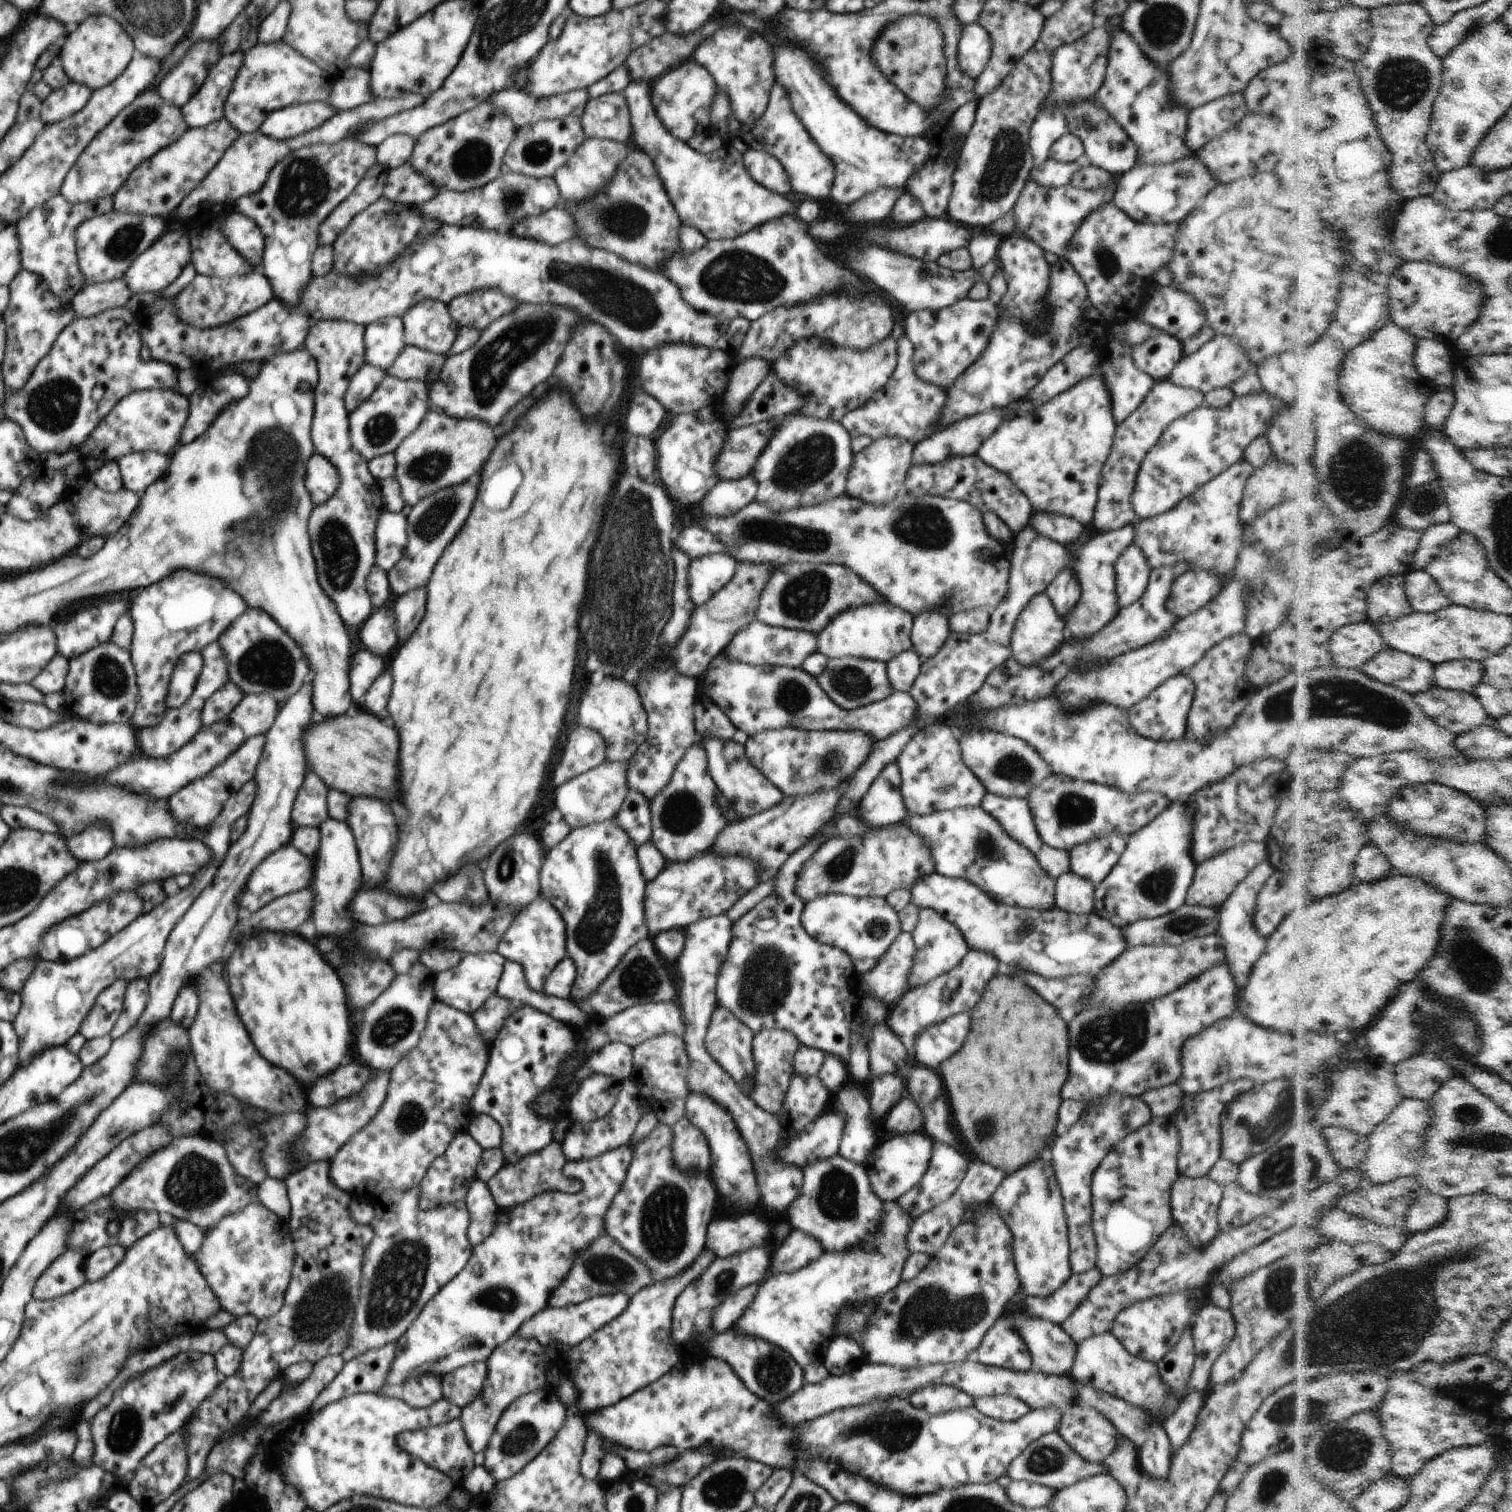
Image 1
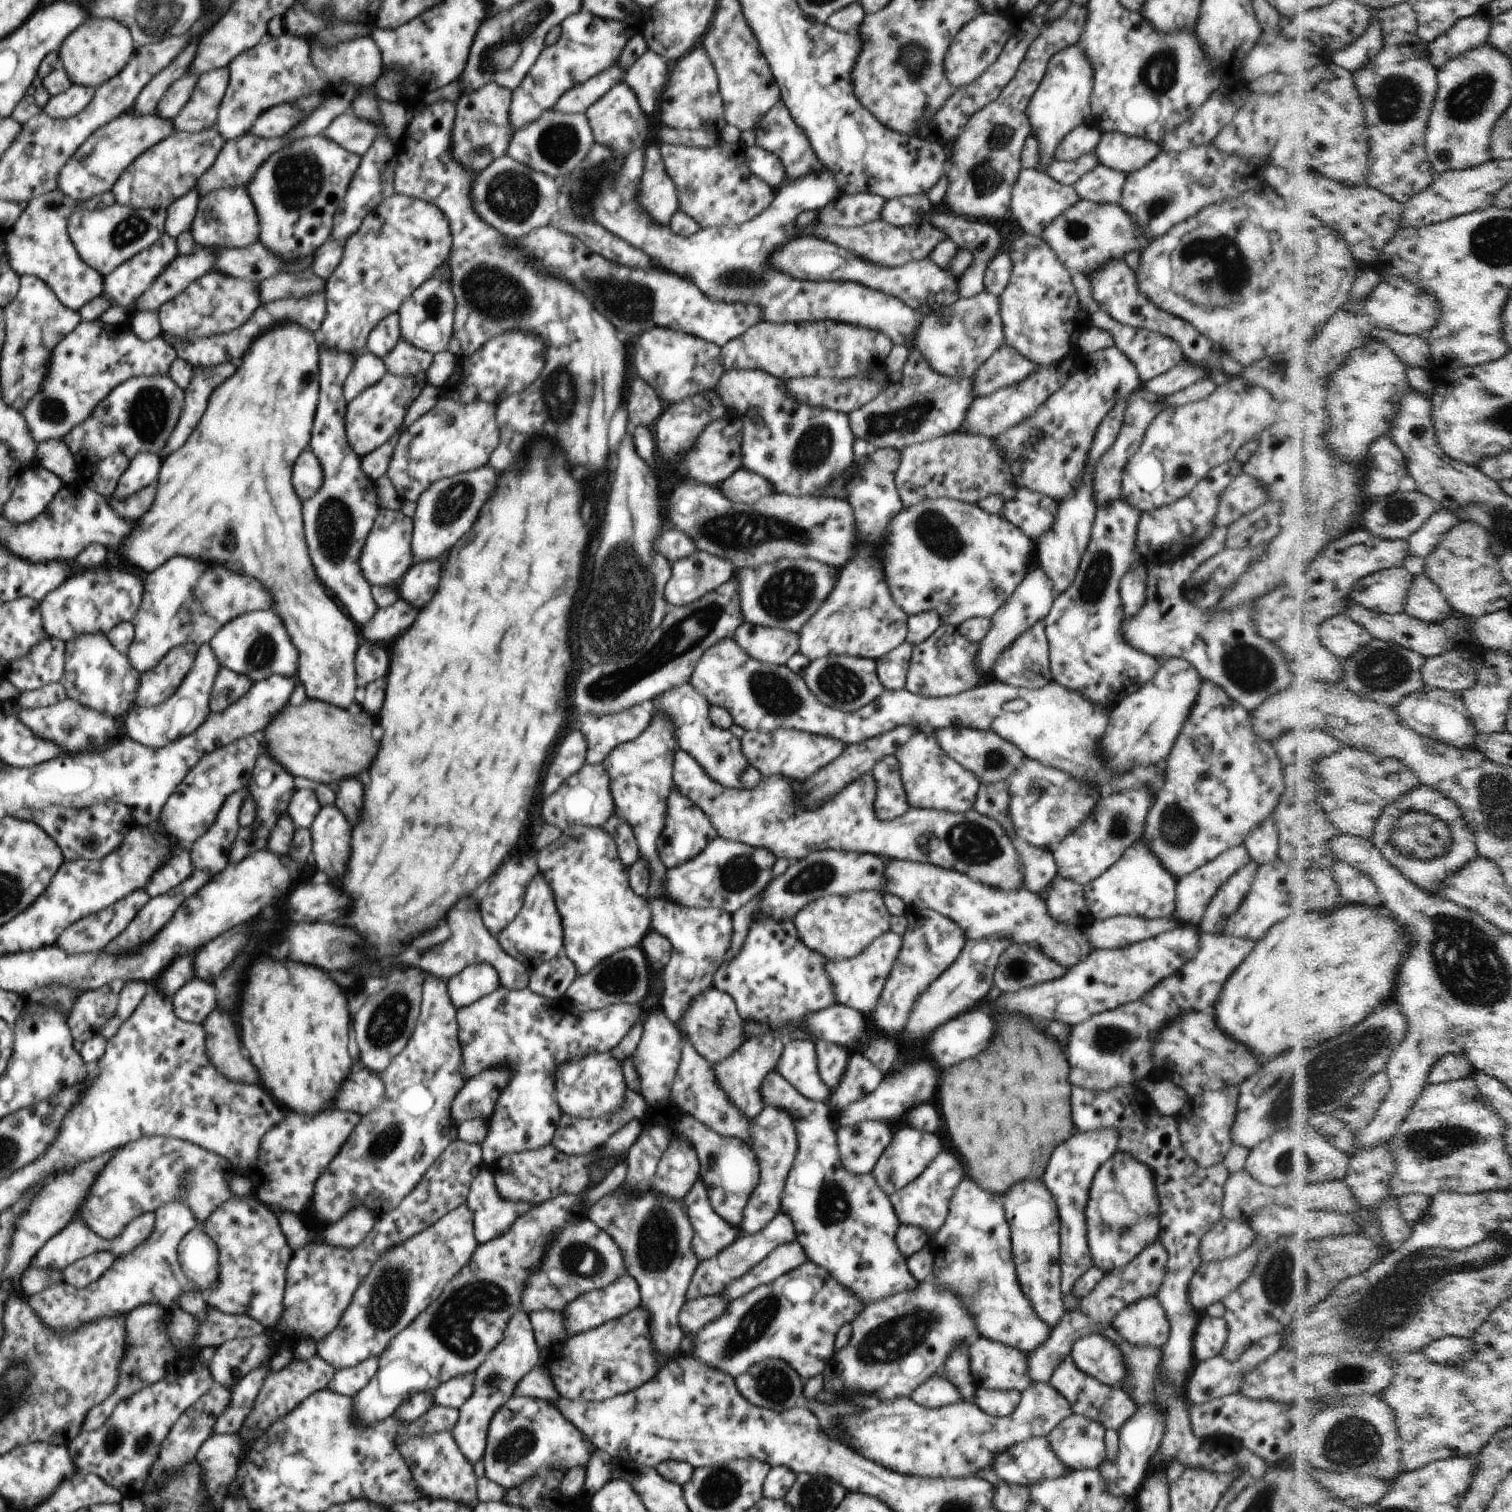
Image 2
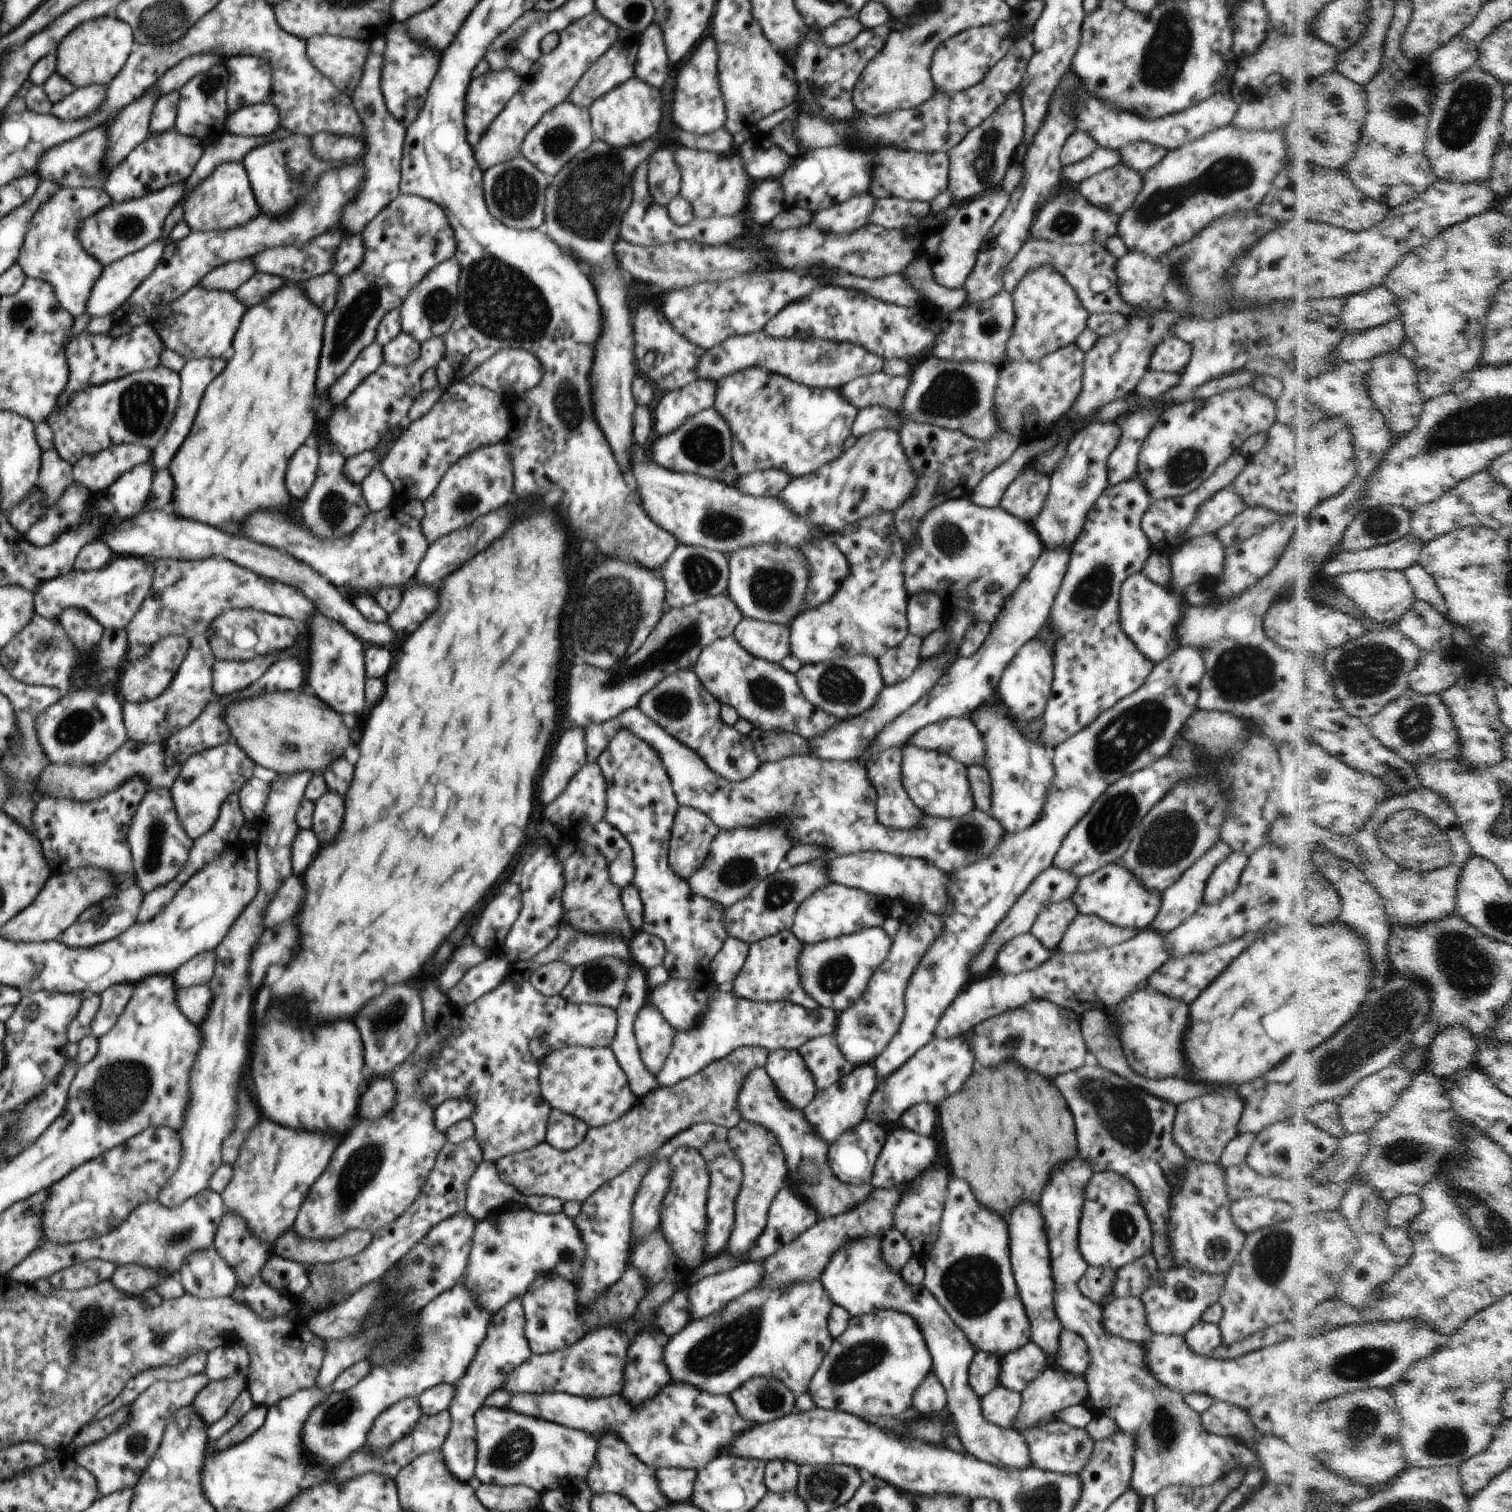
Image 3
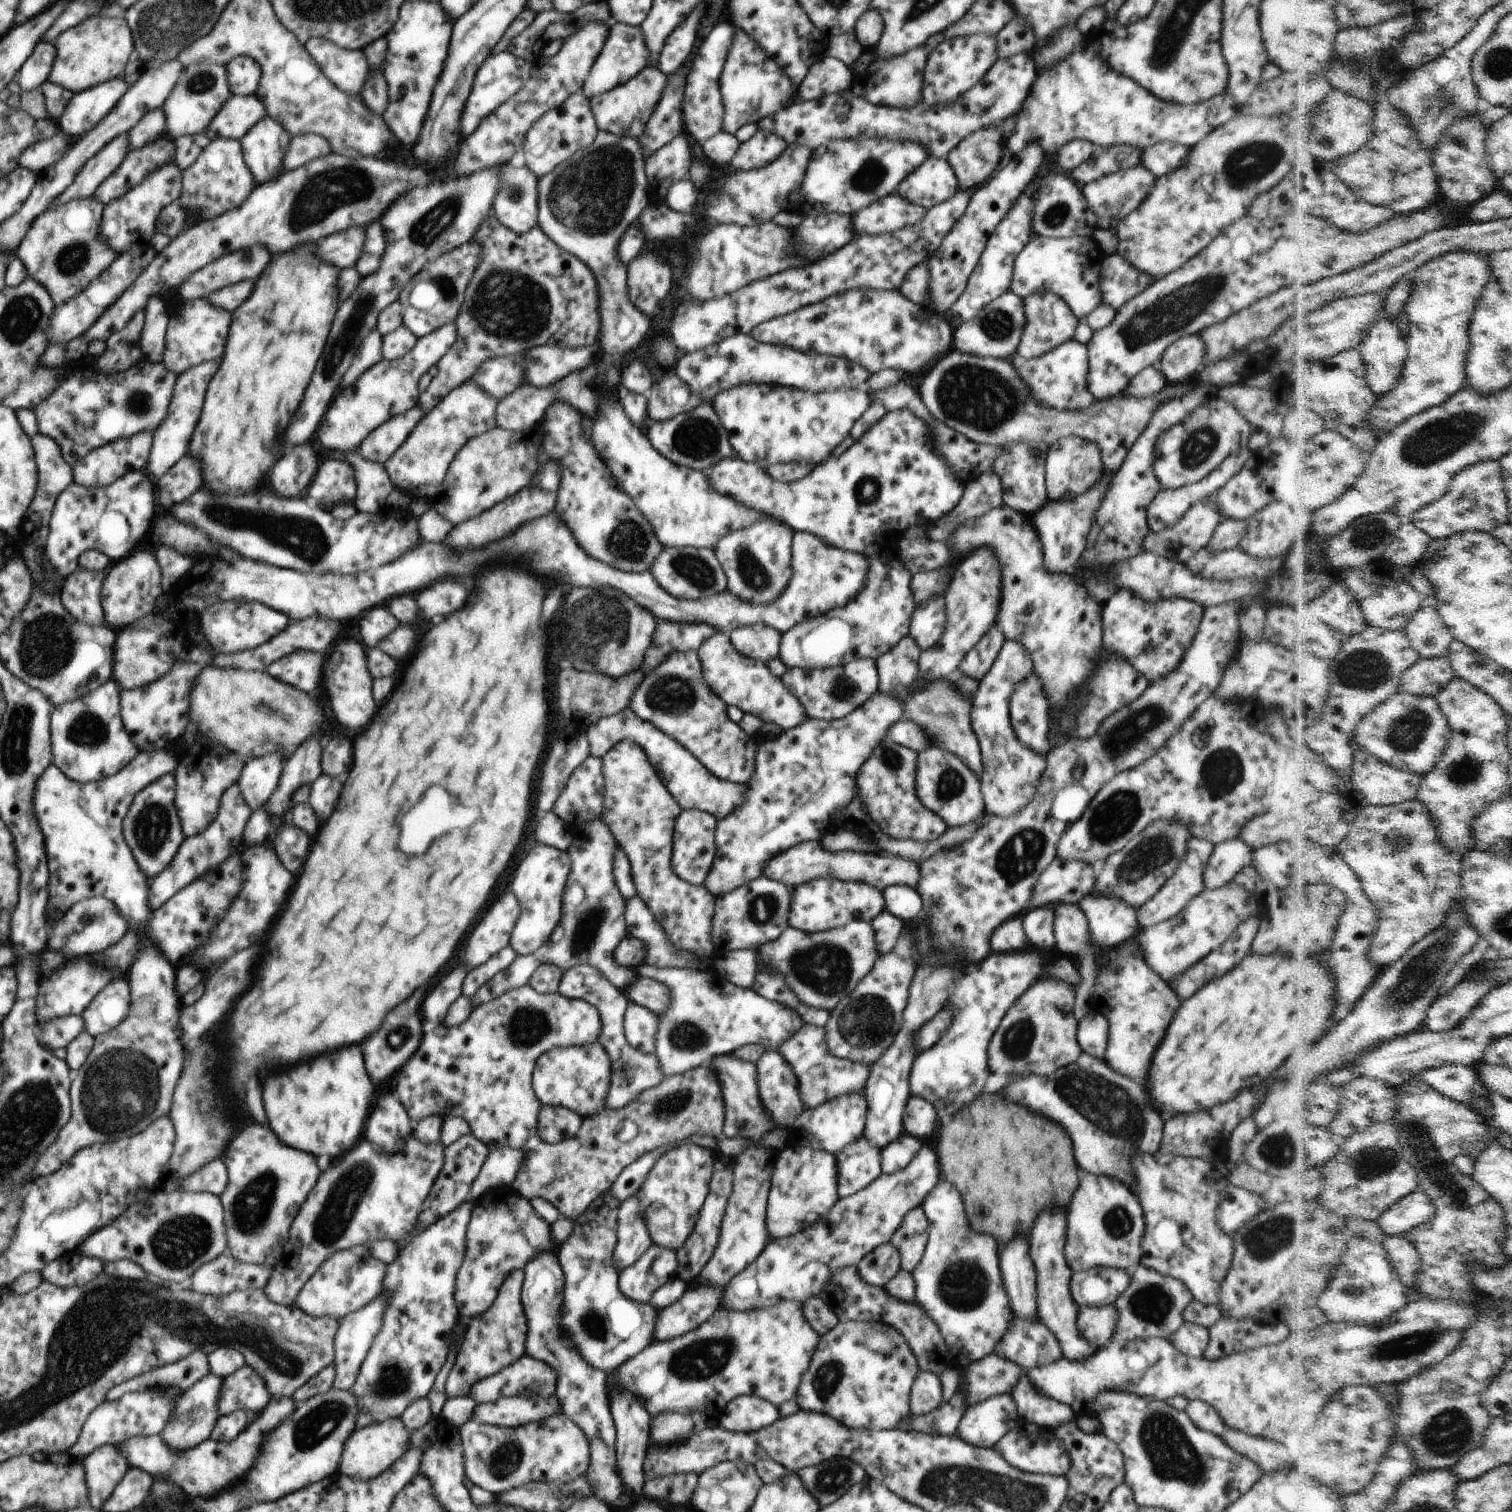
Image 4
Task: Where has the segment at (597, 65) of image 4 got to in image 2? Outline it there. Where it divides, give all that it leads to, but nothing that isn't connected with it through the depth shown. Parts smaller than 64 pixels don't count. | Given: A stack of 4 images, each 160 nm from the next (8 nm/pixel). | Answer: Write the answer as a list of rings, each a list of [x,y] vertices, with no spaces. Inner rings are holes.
[[[615,63],[608,70],[593,76],[589,81],[576,85],[561,94],[552,110],[562,114],[584,113],[616,83],[622,82],[622,70]]]

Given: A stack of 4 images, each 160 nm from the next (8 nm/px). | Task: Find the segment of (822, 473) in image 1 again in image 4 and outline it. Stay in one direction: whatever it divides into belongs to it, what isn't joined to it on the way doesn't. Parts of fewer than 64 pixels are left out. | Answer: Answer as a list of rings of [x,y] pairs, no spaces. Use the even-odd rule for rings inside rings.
[[[750,383],[721,390],[712,400],[714,412],[717,412],[726,436],[732,445],[734,455],[747,463],[757,464],[762,469],[782,463],[808,463],[819,465],[827,460],[849,435],[850,429],[870,406],[869,394],[864,387],[856,389],[836,389],[824,392],[791,389],[780,385],[752,385]]]

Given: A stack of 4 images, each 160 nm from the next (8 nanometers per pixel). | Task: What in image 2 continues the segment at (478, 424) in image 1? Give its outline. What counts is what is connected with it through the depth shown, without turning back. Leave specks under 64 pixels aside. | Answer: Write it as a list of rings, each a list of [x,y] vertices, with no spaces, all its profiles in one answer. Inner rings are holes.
[[[438,398],[436,404],[408,425],[397,438],[387,475],[390,477],[399,497],[417,502],[418,497],[433,483],[443,478],[450,478],[458,473],[467,473],[488,464],[492,452],[499,443],[499,428],[495,419],[494,404],[486,401],[461,403],[452,399]]]

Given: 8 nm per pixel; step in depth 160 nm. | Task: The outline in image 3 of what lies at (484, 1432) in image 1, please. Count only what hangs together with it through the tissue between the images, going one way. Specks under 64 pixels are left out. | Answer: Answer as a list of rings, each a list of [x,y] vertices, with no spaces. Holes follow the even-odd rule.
[[[514,1299],[491,1316],[484,1342],[476,1351],[466,1374],[459,1378],[455,1386],[455,1395],[448,1410],[451,1414],[451,1429],[441,1446],[443,1461],[450,1472],[459,1481],[468,1483],[475,1475],[477,1461],[477,1440],[475,1414],[485,1404],[485,1399],[496,1389],[504,1386],[508,1375],[532,1356],[524,1330],[525,1312],[521,1300]]]

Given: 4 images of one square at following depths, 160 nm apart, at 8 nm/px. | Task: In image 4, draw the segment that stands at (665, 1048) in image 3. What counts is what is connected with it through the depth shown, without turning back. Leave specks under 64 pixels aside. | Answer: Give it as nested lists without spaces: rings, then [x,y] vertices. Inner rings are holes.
[[[629,1003],[624,1016],[624,1032],[630,1046],[644,1054],[655,1054],[659,1016],[636,1003]]]

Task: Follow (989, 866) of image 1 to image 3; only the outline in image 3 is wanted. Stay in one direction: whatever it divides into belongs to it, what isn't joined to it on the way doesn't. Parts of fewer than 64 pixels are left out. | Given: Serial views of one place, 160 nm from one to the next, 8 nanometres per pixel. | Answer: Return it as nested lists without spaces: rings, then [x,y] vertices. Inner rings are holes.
[[[638,707],[621,712],[609,721],[589,724],[583,728],[585,734],[587,762],[597,762],[597,758],[606,750],[610,741],[619,730],[626,729],[634,736],[647,742],[660,755],[674,794],[679,805],[689,806],[703,812],[722,831],[735,828],[759,828],[763,823],[776,823],[784,820],[788,824],[788,834],[792,844],[816,844],[838,857],[857,852],[880,851],[901,857],[916,857],[927,860],[940,870],[954,873],[962,867],[987,859],[992,856],[1002,842],[1005,828],[990,813],[974,807],[966,816],[953,819],[924,815],[921,825],[911,829],[886,828],[877,819],[877,792],[870,782],[866,767],[860,761],[826,762],[818,756],[790,756],[780,761],[762,763],[757,771],[747,779],[730,782],[713,770],[685,744],[670,736],[657,722],[646,716]]]

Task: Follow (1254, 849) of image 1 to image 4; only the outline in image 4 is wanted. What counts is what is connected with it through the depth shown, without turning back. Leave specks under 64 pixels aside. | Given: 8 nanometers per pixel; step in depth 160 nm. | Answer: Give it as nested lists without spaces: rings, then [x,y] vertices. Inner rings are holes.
[[[1192,837],[1187,844],[1186,854],[1178,863],[1175,873],[1168,878],[1162,885],[1162,888],[1152,896],[1148,902],[1137,908],[1137,919],[1140,928],[1148,928],[1156,926],[1165,920],[1174,918],[1179,912],[1192,900],[1198,896],[1204,889],[1203,872],[1206,864],[1208,864],[1210,855],[1214,850],[1213,845],[1209,840]]]

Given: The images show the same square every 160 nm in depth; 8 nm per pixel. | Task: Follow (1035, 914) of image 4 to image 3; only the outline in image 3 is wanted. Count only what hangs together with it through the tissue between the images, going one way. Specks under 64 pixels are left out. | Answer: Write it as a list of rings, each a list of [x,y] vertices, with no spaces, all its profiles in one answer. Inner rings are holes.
[[[1066,899],[1042,909],[1035,918],[1031,932],[1049,950],[1056,950],[1070,923],[1080,914],[1074,901]]]

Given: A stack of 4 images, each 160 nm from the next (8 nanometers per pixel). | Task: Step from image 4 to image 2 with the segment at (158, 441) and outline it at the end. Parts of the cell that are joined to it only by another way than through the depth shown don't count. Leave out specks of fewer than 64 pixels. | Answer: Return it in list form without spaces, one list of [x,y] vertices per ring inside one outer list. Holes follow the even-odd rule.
[[[220,364],[214,368],[194,368],[194,377],[189,388],[185,392],[185,405],[181,412],[178,424],[174,427],[172,434],[167,440],[162,457],[168,456],[178,450],[188,440],[192,430],[198,426],[202,414],[206,412],[208,398],[214,392],[216,386],[226,382],[234,372],[234,364]]]

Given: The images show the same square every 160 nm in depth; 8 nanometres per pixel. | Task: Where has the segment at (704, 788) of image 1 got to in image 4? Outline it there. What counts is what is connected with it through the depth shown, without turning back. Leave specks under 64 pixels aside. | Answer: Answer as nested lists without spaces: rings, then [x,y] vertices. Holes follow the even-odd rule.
[[[698,809],[683,810],[675,822],[671,867],[682,880],[700,887],[705,886],[707,874],[714,862],[717,820],[711,814]]]

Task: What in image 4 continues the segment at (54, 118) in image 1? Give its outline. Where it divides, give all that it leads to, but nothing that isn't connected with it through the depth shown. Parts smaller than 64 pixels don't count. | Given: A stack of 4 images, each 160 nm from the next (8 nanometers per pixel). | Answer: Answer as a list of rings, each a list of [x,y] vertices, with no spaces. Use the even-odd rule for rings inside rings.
[[[122,77],[74,93],[58,120],[61,132],[74,138],[89,133],[124,96],[130,85]]]

